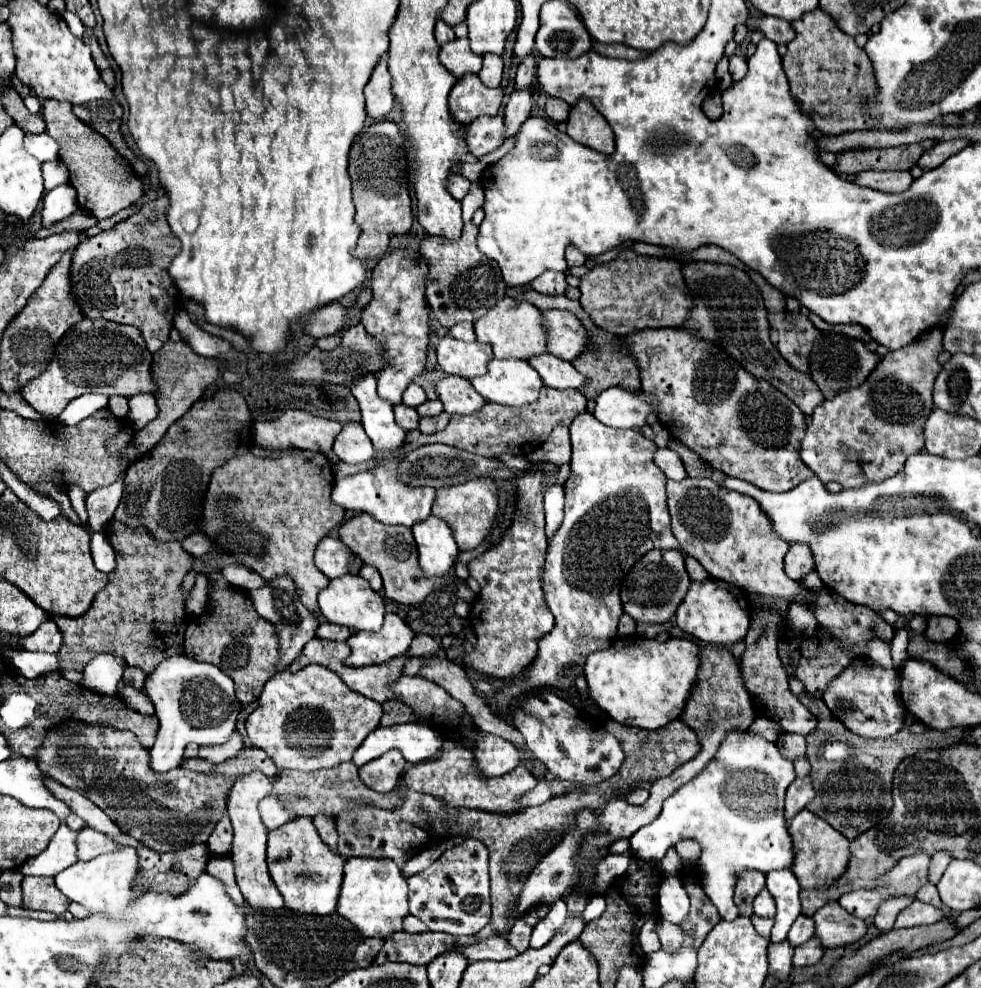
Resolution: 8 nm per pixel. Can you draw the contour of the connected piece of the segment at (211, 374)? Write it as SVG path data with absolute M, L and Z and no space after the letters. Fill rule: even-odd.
M168 340L158 350L158 364L156 364L156 354L154 354L150 372L152 372L152 380L156 384L156 390L152 394L156 398L158 418L148 422L142 430L134 432L136 456L144 456L150 448L154 448L154 444L164 436L168 426L186 414L186 410L202 396L204 388L218 378L218 368L220 368L220 364L216 358L202 358L198 354L192 354L192 350L184 342Z

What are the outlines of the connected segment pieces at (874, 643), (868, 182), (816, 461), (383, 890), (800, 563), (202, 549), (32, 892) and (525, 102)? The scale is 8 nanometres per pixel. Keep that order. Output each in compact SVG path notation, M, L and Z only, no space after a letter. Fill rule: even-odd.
M872 638L872 640L868 642L866 654L868 654L874 662L878 662L880 666L884 666L884 668L890 668L890 666L892 666L890 646L888 646L888 642L884 642L884 640L880 640L880 638Z
M868 170L864 174L858 174L854 184L864 186L864 188L872 188L872 190L880 190L886 194L898 194L898 192L904 192L912 184L912 176L910 176L910 172Z
M934 326L912 344L888 352L862 386L840 392L836 398L820 404L812 414L812 424L806 428L800 446L800 458L814 472L814 476L818 476L824 484L838 482L842 488L856 488L866 482L882 482L884 478L898 474L904 468L906 456L916 454L924 448L922 428L928 414L934 408L932 390L936 374L940 372L940 364L936 360L940 350L942 350L942 328Z
M352 858L344 866L344 882L336 912L352 922L364 938L390 938L394 932L402 932L402 922L410 914L408 910L408 884L400 868L392 860Z
M794 542L786 554L784 560L784 570L792 580L800 580L800 576L804 576L806 572L814 570L814 558L810 552L810 546L804 542Z
M192 534L192 536L182 540L182 548L188 554L192 554L194 558L198 558L198 556L202 556L202 554L206 554L210 550L210 540L206 536L202 536L202 534Z
M24 876L22 880L24 908L46 910L54 914L64 914L68 910L68 898L56 888L50 876Z
M514 90L510 94L510 100L504 110L504 122L506 122L506 134L512 136L520 130L520 126L528 120L532 110L532 96L530 90Z

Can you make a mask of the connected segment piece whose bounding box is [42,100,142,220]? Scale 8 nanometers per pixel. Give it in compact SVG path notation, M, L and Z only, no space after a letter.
M58 100L42 102L42 116L46 120L46 132L60 146L60 160L66 164L70 172L70 184L78 194L78 204L84 212L96 216L98 220L110 218L120 210L132 206L142 196L142 180L130 170L130 164L104 140L98 132L94 132L88 124L80 122L72 114L72 104Z

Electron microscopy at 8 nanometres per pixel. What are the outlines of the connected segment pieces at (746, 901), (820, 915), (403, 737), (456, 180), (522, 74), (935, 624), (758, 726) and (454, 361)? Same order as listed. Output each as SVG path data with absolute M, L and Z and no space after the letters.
M744 870L738 876L734 902L742 916L752 916L752 902L760 890L766 888L766 876L756 870Z
M828 902L812 916L816 924L816 938L822 948L838 948L858 942L866 934L864 920L848 914L838 902Z
M416 722L390 728L376 728L354 752L352 762L356 766L362 766L392 748L402 750L410 764L418 764L434 758L442 750L442 736L426 724Z
M452 174L452 176L448 178L448 192L450 192L456 200L462 200L462 198L470 192L470 188L472 188L472 182L466 180L466 178L460 176L460 174Z
M528 54L518 66L516 88L528 88L532 78L534 78L534 74L536 74L536 58L534 58L534 54Z
M930 616L928 618L928 628L926 628L926 638L934 642L946 642L958 636L958 622L950 616Z
M758 716L758 718L752 722L752 726L748 728L748 732L750 732L750 734L756 734L756 736L762 736L762 738L768 740L768 742L776 742L778 736L780 736L776 722L772 722L772 720L766 718L766 716Z
M444 336L440 338L436 356L446 374L474 378L486 374L486 364L492 358L492 346L480 342L460 342L452 336Z

